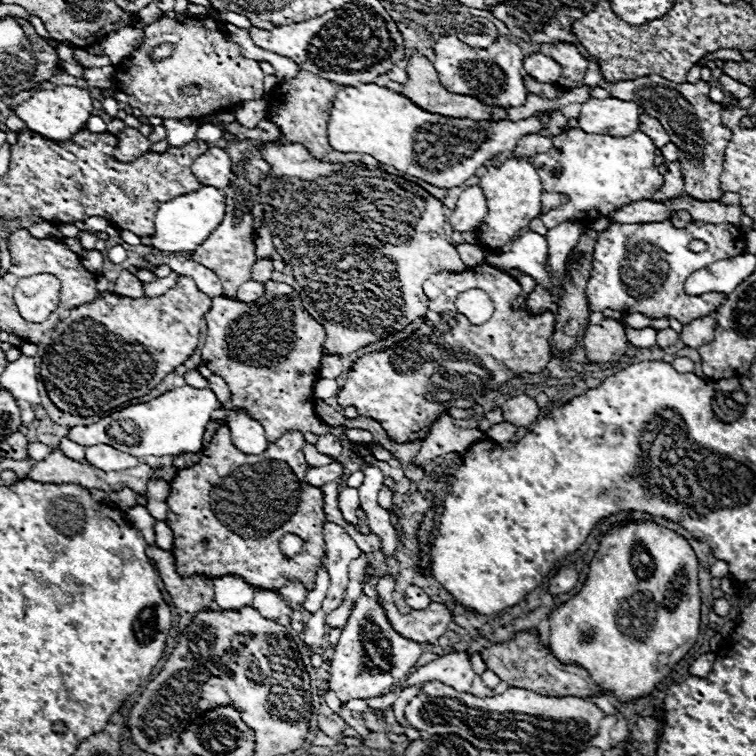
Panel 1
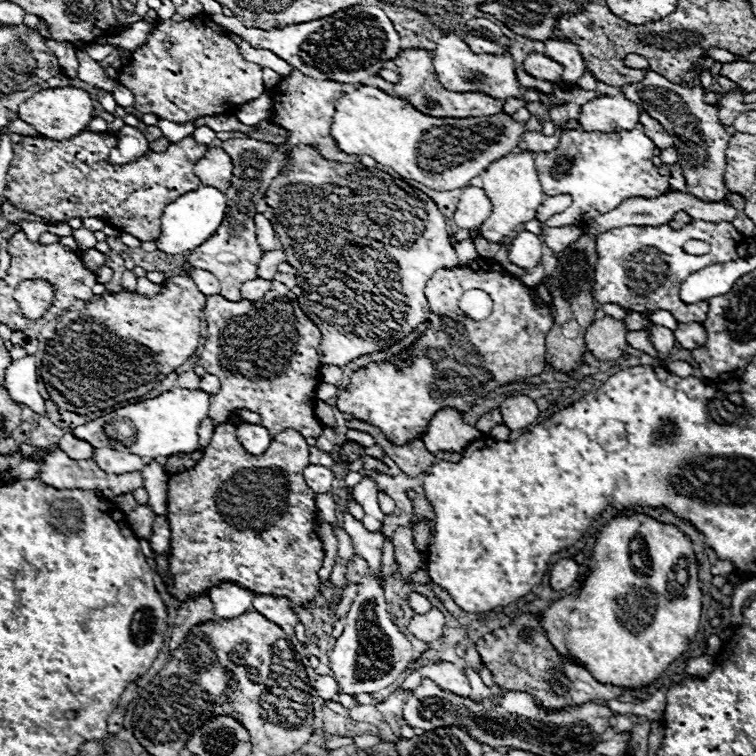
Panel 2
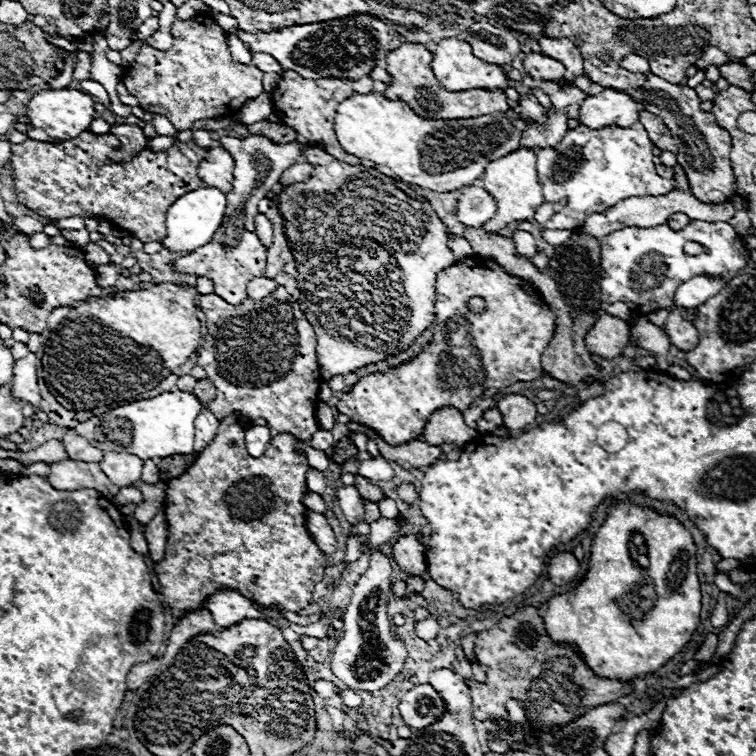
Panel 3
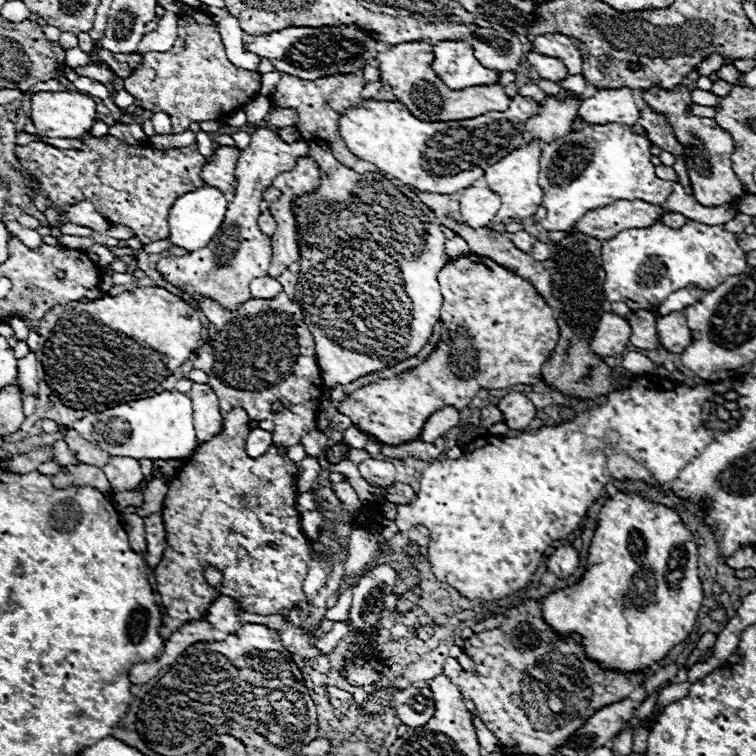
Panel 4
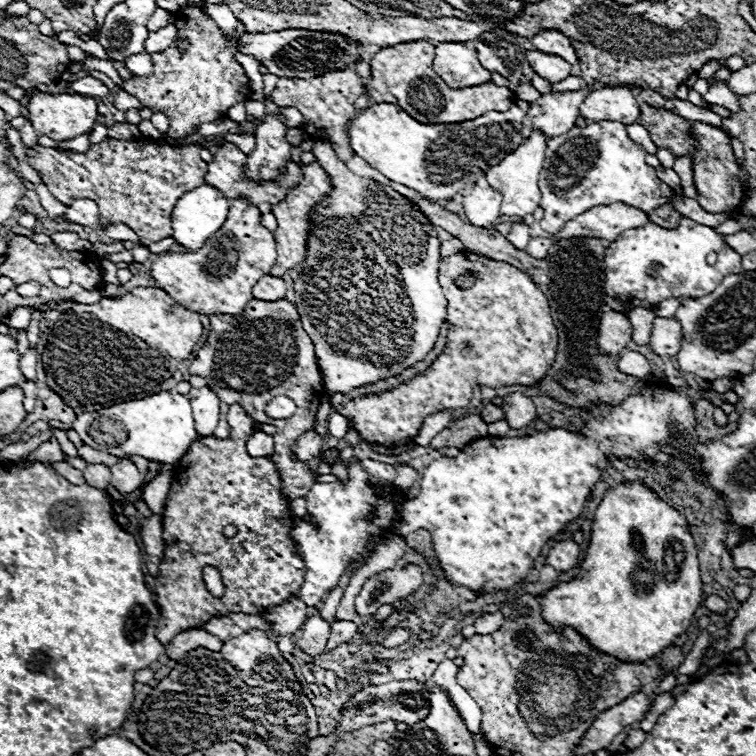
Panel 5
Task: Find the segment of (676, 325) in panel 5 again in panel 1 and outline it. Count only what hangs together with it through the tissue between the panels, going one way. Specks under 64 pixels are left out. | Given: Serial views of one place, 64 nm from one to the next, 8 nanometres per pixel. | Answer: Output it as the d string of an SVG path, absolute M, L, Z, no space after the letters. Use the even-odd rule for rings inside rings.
M710 312L708 316L702 316L702 318L686 324L684 330L680 332L680 340L690 348L700 348L714 340L716 326L718 326L716 312Z

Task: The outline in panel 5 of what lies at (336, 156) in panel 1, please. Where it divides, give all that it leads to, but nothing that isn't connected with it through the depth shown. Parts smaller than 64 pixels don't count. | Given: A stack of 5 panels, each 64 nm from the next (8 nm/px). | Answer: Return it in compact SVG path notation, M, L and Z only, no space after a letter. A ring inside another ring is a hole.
M326 72L326 76L316 76L314 80L290 80L290 78L280 78L276 84L276 90L270 94L270 100L276 106L294 106L302 112L304 124L302 130L306 138L324 138L330 140L336 156L354 172L360 176L370 176L374 168L364 164L362 160L352 160L354 152L348 144L348 134L346 134L346 122L356 116L354 102L356 98L364 92L364 80L354 72Z

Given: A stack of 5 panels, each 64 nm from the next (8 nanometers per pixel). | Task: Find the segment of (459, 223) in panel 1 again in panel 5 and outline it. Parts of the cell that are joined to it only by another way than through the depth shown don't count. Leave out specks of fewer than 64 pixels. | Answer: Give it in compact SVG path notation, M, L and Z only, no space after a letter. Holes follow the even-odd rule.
M474 186L466 196L464 196L464 214L472 226L478 228L492 228L494 222L500 216L500 204L502 204L502 194L492 190L492 188L480 188Z

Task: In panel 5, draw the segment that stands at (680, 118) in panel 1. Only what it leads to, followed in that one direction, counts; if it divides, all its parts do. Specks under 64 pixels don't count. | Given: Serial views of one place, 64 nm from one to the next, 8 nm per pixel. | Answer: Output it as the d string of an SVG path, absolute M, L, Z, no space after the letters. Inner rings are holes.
M690 122L690 136L696 140L696 152L692 152L692 170L694 170L694 186L696 186L696 200L702 208L710 208L710 212L736 212L740 208L744 186L738 180L738 164L734 158L734 150L730 146L730 138L724 130L710 126L706 122Z

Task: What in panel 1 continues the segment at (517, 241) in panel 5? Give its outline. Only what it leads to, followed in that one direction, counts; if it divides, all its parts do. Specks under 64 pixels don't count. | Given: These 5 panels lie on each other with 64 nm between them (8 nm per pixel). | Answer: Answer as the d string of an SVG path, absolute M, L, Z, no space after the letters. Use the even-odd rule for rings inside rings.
M526 232L514 244L510 244L508 252L502 252L494 258L494 268L508 272L510 268L520 268L524 274L532 276L536 284L540 284L548 294L554 290L554 282L546 272L546 256L548 242L546 236L536 232Z

